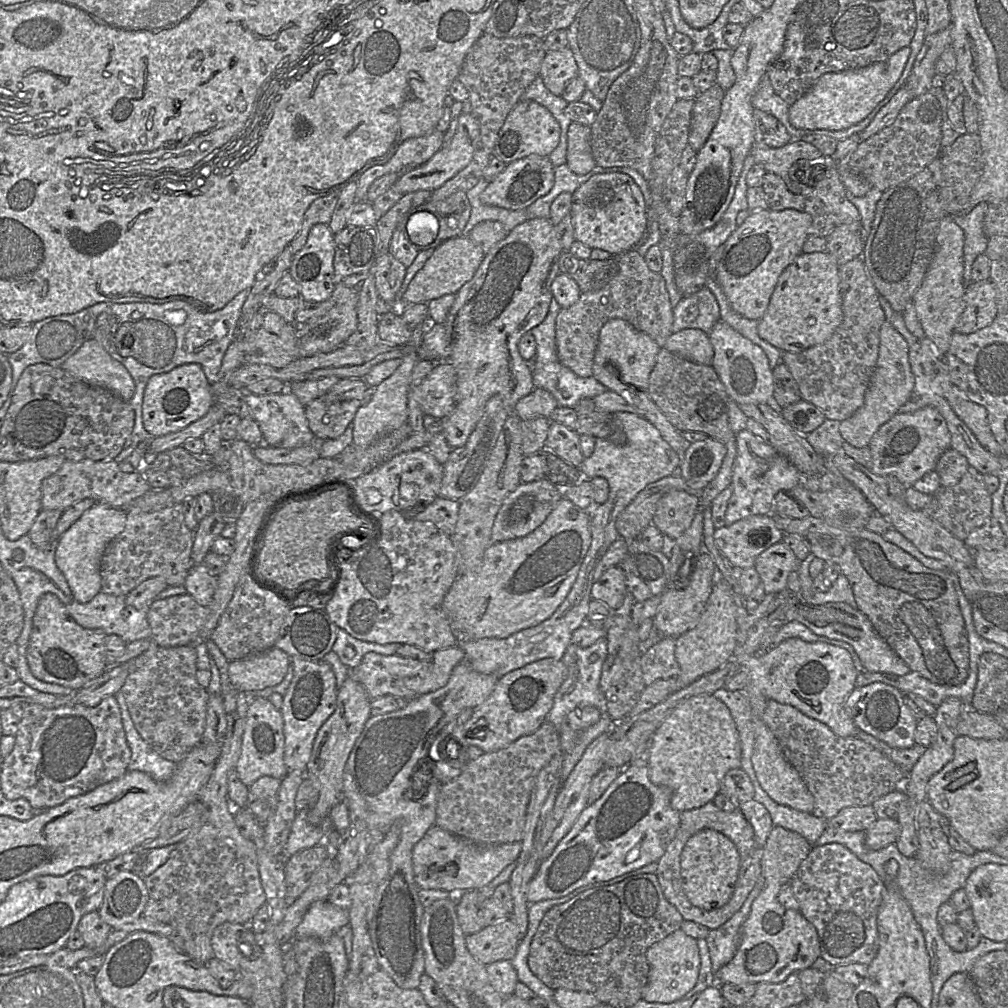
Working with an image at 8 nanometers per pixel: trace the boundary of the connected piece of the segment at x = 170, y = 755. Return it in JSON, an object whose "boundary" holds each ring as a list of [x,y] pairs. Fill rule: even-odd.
{"boundary":[[[154,643],[134,658],[135,669],[120,692],[143,739],[163,758],[179,763],[202,741],[210,694],[197,681],[194,645],[161,647]]]}

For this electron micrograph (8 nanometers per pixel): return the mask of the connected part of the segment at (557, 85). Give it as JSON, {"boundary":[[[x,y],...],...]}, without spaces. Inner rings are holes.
{"boundary":[[[567,46],[546,52],[541,62],[539,77],[550,92],[562,96],[570,80],[578,77],[578,66],[571,49]]]}

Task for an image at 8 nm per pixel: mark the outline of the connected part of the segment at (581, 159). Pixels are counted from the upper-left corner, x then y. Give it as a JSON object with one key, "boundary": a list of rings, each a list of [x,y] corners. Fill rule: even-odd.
{"boundary":[[[576,122],[569,125],[566,165],[577,175],[587,174],[596,166],[591,152],[590,139],[590,127]]]}

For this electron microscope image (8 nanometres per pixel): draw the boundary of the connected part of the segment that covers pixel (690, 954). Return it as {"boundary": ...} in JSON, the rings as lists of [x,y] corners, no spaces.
{"boundary":[[[681,928],[649,947],[646,957],[650,972],[648,983],[643,990],[645,1001],[659,1003],[678,1001],[696,985],[701,968],[698,943]]]}

